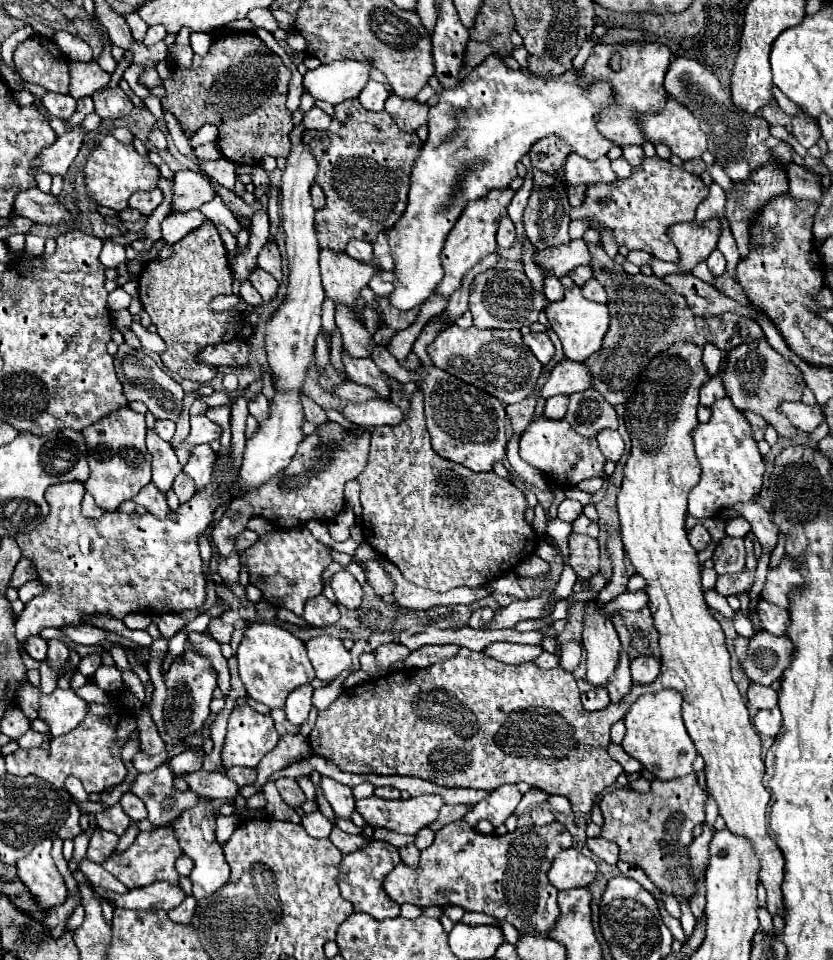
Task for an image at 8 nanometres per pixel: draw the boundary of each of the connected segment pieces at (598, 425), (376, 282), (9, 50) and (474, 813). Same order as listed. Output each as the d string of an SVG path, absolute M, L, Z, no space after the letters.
M593 388L569 396L569 410L565 418L577 434L587 438L595 438L605 428L617 430L619 424L615 408Z
M374 275L368 286L375 293L375 295L389 295L394 290L394 285L391 282L383 281L377 275Z
M26 25L23 28L14 32L6 40L3 41L1 45L1 54L4 62L13 70L15 70L15 65L13 62L13 54L19 43L25 41L35 34L34 29L30 25Z
M503 784L497 790L493 790L485 800L477 802L467 814L465 814L465 822L469 826L477 826L477 822L481 820L489 820L495 828L501 826L517 808L519 800L523 798L523 794L519 792L517 784Z

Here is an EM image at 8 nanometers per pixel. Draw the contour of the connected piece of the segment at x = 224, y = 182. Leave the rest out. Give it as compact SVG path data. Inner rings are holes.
M199 160L199 168L211 176L217 184L229 188L233 192L235 186L235 162L231 160Z

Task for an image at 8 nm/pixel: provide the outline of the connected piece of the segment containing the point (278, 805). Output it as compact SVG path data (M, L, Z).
M269 780L269 782L263 786L263 794L265 794L265 798L267 798L265 810L267 810L269 814L279 816L281 820L289 820L289 822L301 824L301 816L281 800L281 796L279 796L279 792L277 792L273 780Z

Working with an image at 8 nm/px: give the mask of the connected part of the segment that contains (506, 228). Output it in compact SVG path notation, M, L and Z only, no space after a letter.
M505 216L499 222L499 230L497 230L497 244L499 248L511 248L515 242L515 226L511 222L509 216Z

